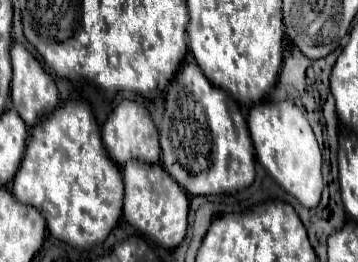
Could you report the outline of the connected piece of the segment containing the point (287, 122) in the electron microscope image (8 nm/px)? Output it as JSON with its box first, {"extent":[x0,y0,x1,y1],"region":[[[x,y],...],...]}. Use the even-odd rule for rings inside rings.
{"extent":[249,102,321,208],"region":[[[261,102],[251,108],[249,132],[255,146],[257,160],[269,172],[269,176],[305,208],[315,208],[321,200],[321,150],[313,136],[313,130],[303,112],[293,102]]]}

